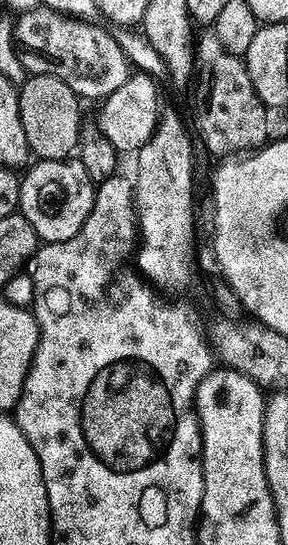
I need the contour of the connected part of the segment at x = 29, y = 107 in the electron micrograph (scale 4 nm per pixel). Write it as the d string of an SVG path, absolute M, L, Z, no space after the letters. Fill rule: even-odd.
M31 74L24 83L19 86L19 120L23 120L23 133L27 135L29 153L34 159L59 160L68 158L78 149L81 140L81 118L82 99L59 76L50 74Z

